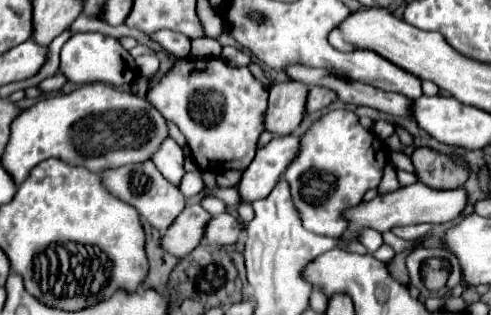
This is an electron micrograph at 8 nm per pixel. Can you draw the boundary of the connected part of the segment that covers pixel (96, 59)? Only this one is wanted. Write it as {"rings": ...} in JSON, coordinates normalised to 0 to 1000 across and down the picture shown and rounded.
{"rings":[[[151,105],[126,149],[122,219],[147,263],[220,263],[220,270],[265,270],[277,251],[277,200],[269,175],[244,149],[244,130],[208,105]]]}

